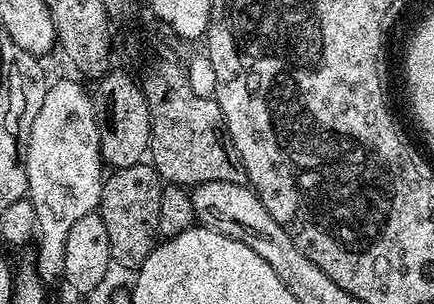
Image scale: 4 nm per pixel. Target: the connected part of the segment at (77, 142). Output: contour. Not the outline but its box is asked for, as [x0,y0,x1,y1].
[23,81,105,285]

